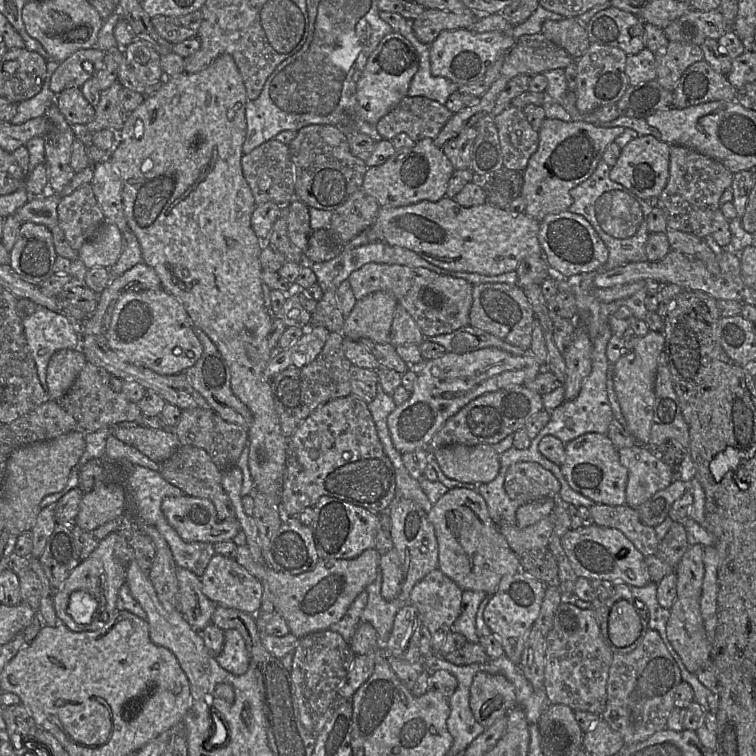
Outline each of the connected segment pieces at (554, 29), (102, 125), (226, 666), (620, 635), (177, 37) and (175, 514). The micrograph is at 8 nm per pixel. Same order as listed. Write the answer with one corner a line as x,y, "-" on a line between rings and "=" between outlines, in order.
565,18
561,21
546,20
542,24
541,33
576,60
586,52
591,44
586,28
574,18
=
119,81
101,92
100,102
96,106
94,119
87,123
90,133
96,133
104,129
120,132
125,122
126,113
120,101
120,91
123,86
=
235,629
224,631
222,651
215,656
220,667
236,676
245,674
249,668
249,654
245,641
=
619,600
611,608
608,617
607,635
616,648
623,648
636,641
641,633
641,621
634,606
=
201,10
182,16
155,16
151,18
157,33
172,44
196,37
202,22
=
188,495
167,497
161,510
185,542
232,541
241,531
236,519
219,520
213,503

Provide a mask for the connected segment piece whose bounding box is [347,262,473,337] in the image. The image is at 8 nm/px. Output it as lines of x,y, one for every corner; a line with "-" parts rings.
372,262
353,271
347,280
356,300
377,291
393,294
425,337
448,334
469,325
473,285
463,278
441,275
422,267

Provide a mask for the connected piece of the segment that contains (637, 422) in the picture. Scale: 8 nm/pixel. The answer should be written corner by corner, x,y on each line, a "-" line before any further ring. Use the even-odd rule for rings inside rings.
652,331
645,336
626,337
625,347
620,358
612,364
611,372
614,389
627,431
643,445
649,444
654,406
654,380
660,353
664,351
663,332

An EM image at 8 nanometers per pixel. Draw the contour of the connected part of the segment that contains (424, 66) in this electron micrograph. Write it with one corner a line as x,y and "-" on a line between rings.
406,19
399,31
415,48
419,67
413,76
407,97
423,96
445,105
449,96
458,91
456,83
441,76
434,76
430,68
430,45
420,42
413,32
413,20

